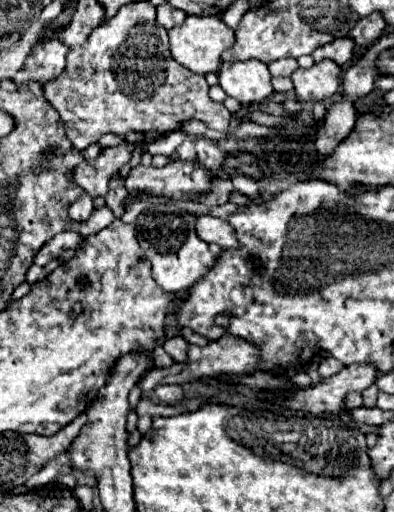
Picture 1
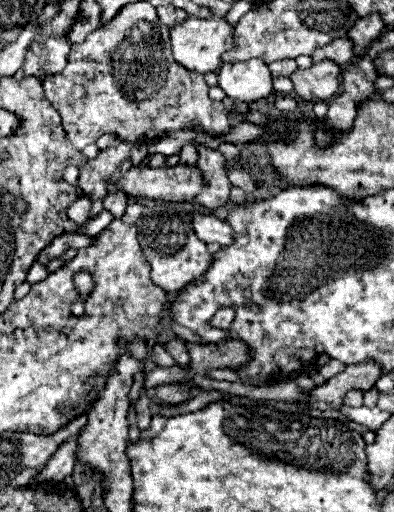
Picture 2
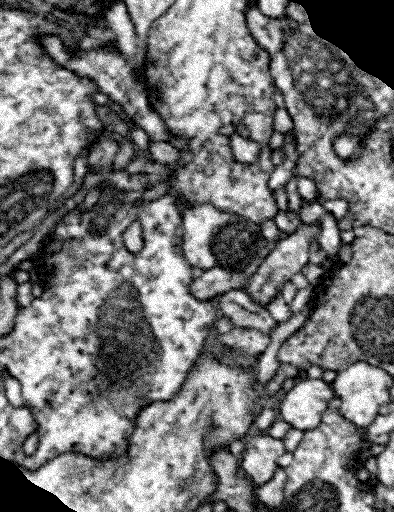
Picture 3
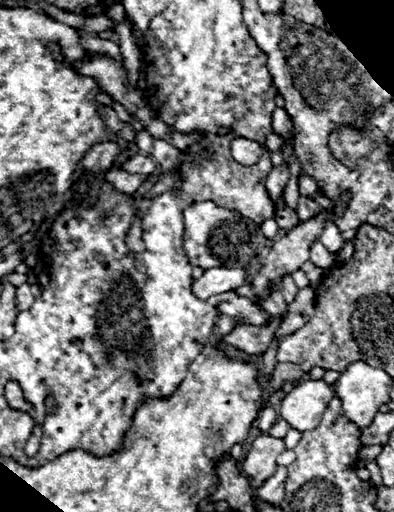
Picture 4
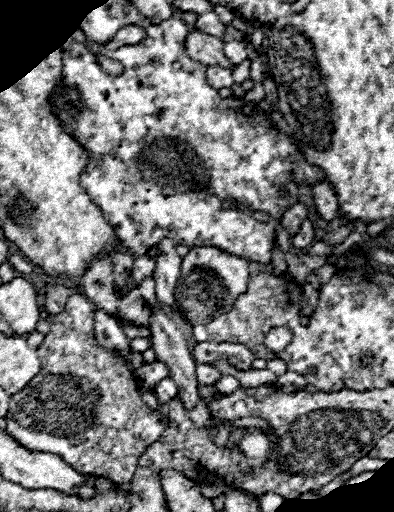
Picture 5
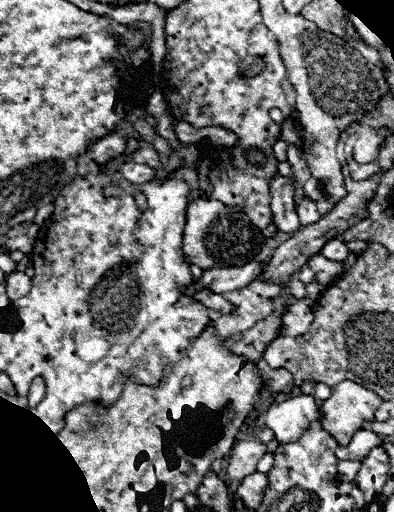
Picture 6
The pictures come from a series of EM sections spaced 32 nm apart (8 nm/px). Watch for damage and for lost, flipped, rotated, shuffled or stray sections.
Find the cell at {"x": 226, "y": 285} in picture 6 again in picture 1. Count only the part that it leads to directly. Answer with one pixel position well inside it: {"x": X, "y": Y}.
{"x": 210, "y": 229}

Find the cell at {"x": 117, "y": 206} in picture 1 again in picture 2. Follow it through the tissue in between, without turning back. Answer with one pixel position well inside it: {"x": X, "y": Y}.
{"x": 116, "y": 204}

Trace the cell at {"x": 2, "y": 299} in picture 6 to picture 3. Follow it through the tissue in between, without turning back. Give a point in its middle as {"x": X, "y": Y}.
{"x": 0, "y": 320}

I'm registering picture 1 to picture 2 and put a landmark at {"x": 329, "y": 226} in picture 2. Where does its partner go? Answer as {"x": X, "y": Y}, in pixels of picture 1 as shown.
{"x": 329, "y": 226}

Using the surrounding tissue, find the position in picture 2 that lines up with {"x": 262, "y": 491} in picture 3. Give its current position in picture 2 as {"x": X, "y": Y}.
{"x": 342, "y": 60}

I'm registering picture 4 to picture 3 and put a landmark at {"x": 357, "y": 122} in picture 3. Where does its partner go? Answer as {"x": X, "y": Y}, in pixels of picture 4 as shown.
{"x": 356, "y": 122}

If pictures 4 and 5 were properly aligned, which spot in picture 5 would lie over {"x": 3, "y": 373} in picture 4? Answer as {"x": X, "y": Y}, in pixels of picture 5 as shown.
{"x": 156, "y": 33}

